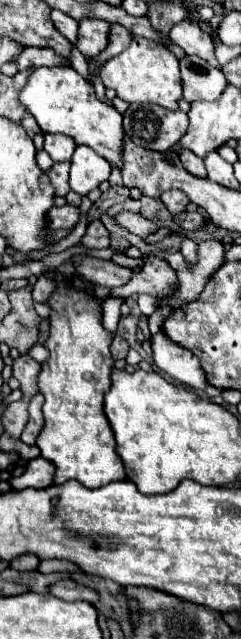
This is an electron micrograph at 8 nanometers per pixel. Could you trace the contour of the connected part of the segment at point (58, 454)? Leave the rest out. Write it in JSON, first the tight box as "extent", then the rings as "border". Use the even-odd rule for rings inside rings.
{"extent":[37,273,125,487],"border":[[[53,273],[57,283],[53,295],[47,299],[51,307],[49,315],[49,337],[45,341],[45,349],[49,351],[49,359],[41,363],[39,373],[39,391],[45,397],[43,415],[45,415],[45,429],[37,437],[37,447],[41,449],[41,457],[55,463],[55,483],[65,483],[67,479],[77,479],[85,487],[103,487],[107,479],[125,479],[123,463],[115,453],[115,439],[109,427],[109,421],[103,413],[103,395],[111,387],[111,371],[113,371],[113,357],[111,357],[111,341],[113,335],[103,329],[101,325],[101,299],[93,293],[75,287],[75,277],[67,279],[63,275]]]}

